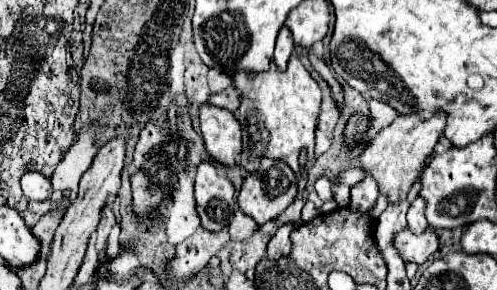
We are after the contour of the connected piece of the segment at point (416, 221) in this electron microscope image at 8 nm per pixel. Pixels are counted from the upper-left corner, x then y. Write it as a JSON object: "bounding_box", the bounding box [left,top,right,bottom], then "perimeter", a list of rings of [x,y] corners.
{"bounding_box":[406,196,428,234],"perimeter":[[[416,196],[410,204],[410,210],[406,214],[406,220],[408,220],[408,226],[414,234],[420,234],[422,230],[426,230],[428,222],[426,222],[426,216],[424,216],[424,208],[426,208],[426,202],[422,202],[420,196]]]}

